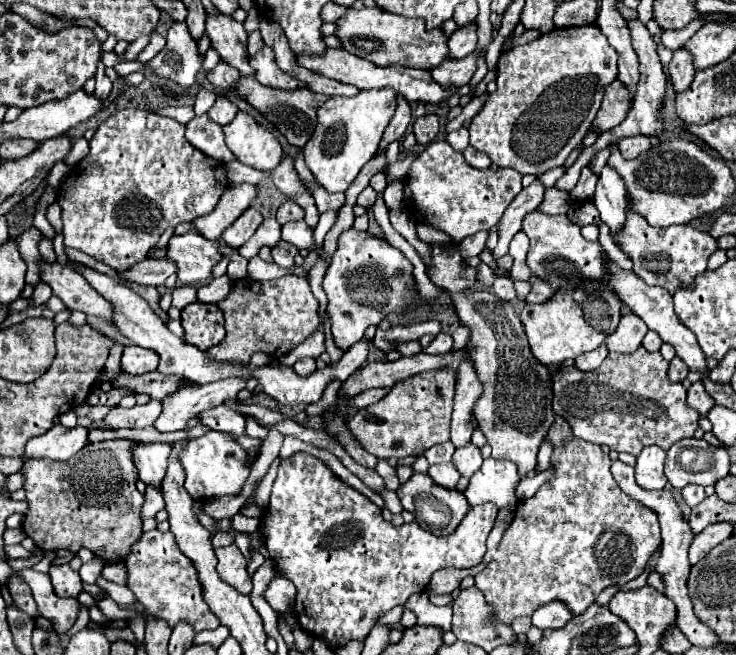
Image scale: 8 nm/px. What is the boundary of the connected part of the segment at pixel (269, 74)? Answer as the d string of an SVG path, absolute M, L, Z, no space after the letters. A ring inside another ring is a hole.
M263 46L253 58L249 58L251 68L255 70L255 78L271 88L281 88L281 90L297 90L297 88L305 88L303 82L291 78L289 74L285 74L277 64L275 64L275 54L269 46Z

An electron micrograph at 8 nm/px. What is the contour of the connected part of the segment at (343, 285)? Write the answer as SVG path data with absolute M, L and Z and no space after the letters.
M349 228L339 236L333 262L323 278L323 290L329 298L331 332L341 350L349 350L351 344L359 342L369 326L377 326L391 314L407 316L419 306L411 262L385 238L373 238L367 230Z

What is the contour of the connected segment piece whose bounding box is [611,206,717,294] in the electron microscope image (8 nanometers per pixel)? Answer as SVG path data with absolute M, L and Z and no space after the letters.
M627 206L627 220L619 232L611 232L615 244L631 258L633 272L651 286L661 286L669 294L679 288L687 288L695 282L699 274L705 272L709 256L717 250L717 238L709 232L697 230L689 224L685 226L669 226L669 228L653 228L641 214L635 214L631 206Z

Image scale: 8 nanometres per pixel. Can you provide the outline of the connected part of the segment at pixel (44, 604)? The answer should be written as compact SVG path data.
M31 568L19 570L17 574L19 574L21 580L25 580L29 584L41 616L51 620L55 624L53 628L59 634L65 634L75 624L75 618L77 618L77 612L79 612L79 602L75 598L55 596L47 574L41 574L41 572L31 570Z

